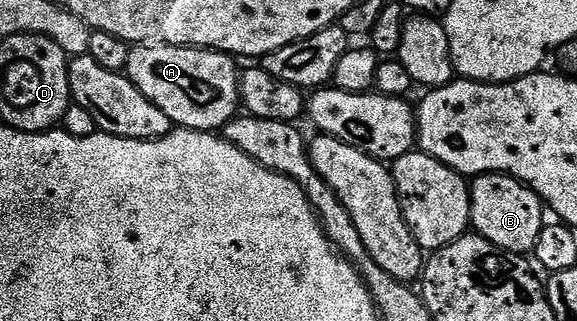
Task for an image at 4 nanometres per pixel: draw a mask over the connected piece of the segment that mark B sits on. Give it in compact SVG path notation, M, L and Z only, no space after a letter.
M480 174L469 187L470 221L476 233L509 254L529 255L544 225L544 203L537 192L508 174Z

